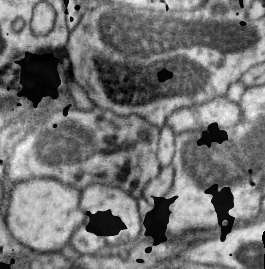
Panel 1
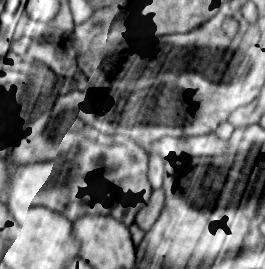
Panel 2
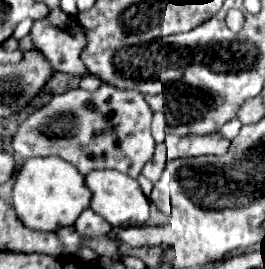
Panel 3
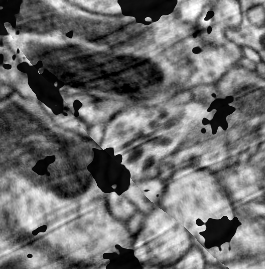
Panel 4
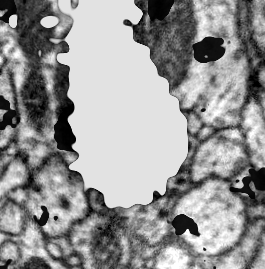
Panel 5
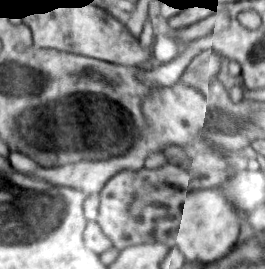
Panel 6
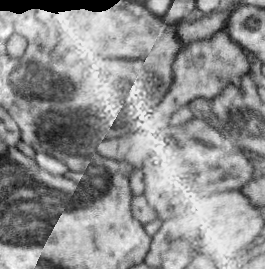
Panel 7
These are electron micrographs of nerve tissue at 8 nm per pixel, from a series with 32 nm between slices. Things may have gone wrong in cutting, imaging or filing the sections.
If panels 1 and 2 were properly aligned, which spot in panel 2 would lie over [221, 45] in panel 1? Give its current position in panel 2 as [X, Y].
[212, 76]

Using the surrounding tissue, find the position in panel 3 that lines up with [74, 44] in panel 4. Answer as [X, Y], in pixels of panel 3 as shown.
[179, 75]

